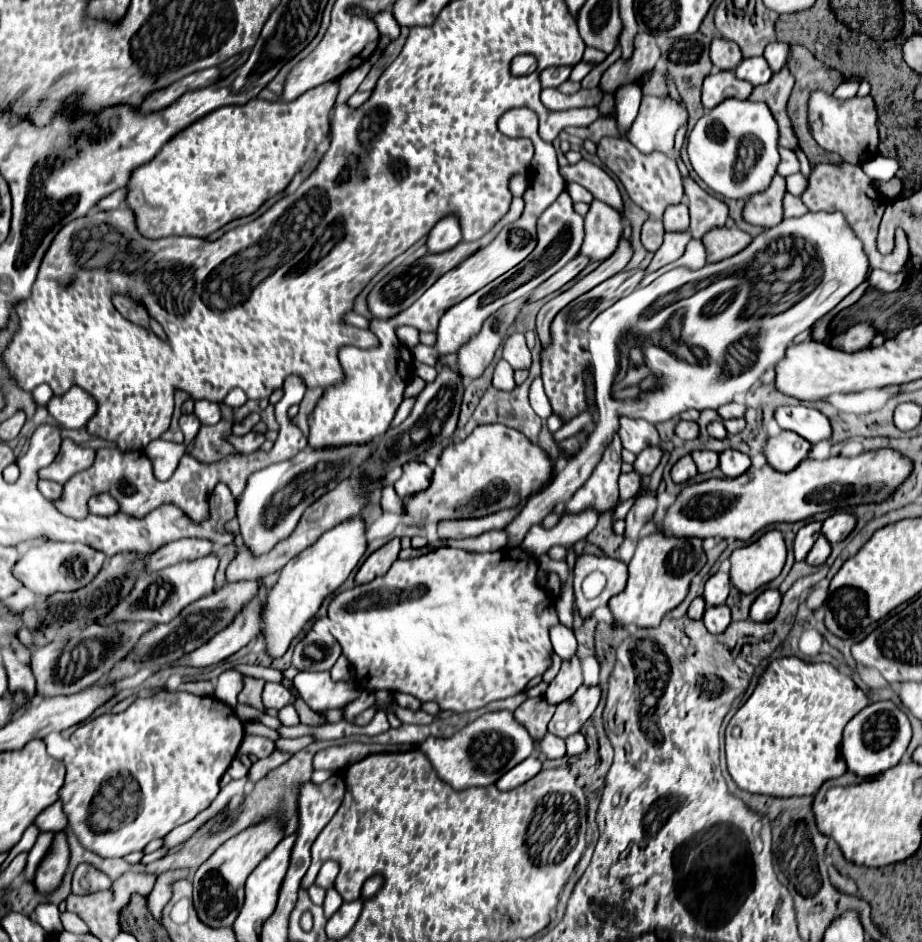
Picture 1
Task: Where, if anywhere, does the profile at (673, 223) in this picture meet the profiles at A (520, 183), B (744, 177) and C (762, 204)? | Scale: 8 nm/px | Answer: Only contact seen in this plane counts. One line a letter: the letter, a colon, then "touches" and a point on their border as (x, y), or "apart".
A: apart
B: apart
C: apart

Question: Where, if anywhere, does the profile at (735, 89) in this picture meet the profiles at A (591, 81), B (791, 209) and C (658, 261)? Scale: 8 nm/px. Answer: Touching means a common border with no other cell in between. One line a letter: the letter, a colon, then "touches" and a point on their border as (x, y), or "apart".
A: apart
B: apart
C: apart

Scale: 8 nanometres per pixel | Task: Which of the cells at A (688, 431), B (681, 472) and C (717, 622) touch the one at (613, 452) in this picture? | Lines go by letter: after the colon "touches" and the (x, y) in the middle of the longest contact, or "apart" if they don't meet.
A: apart
B: apart
C: apart

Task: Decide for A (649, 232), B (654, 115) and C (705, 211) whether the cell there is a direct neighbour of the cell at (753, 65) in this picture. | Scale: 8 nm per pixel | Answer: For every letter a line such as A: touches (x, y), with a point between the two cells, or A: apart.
A: apart
B: apart
C: apart

